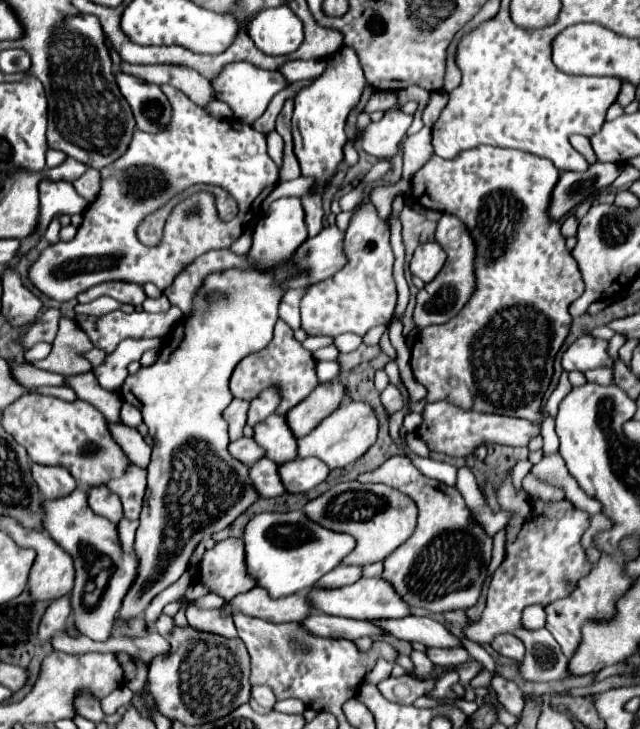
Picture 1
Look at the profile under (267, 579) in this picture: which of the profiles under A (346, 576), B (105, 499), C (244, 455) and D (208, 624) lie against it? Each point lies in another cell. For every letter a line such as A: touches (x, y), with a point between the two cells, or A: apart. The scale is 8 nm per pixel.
A: touches (327, 572)
B: apart
C: apart
D: apart

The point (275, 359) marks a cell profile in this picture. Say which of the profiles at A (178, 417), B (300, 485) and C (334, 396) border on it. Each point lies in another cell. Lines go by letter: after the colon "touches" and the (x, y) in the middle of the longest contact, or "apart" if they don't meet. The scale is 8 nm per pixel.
A: touches (249, 354)
B: apart
C: touches (300, 400)

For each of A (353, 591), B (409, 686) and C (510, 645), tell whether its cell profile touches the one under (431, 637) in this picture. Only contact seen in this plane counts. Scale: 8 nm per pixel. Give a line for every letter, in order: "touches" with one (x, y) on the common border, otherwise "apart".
A: touches (390, 618)
B: apart
C: apart

